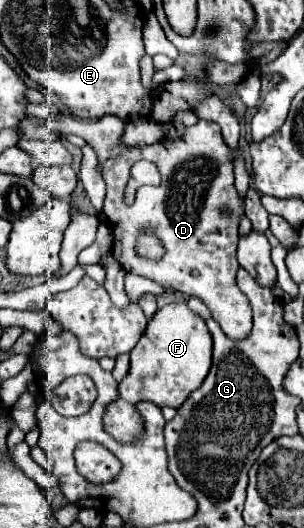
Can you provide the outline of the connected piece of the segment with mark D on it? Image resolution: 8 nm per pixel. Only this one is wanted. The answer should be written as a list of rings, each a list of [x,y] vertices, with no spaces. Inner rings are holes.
[[[63,116],[61,122],[45,120],[45,124],[51,126],[53,130],[59,130],[61,134],[77,134],[95,148],[95,152],[99,156],[99,170],[107,184],[103,210],[111,222],[111,232],[115,236],[113,252],[115,252],[115,258],[121,262],[121,266],[129,274],[145,276],[145,278],[161,284],[163,288],[171,288],[171,290],[183,292],[187,296],[197,296],[211,310],[213,320],[221,326],[221,330],[227,334],[227,338],[231,338],[231,340],[247,338],[247,334],[251,334],[251,306],[235,282],[235,274],[239,270],[236,258],[239,242],[237,229],[240,217],[245,214],[245,198],[241,198],[237,194],[235,174],[233,174],[233,164],[235,164],[239,150],[233,150],[225,144],[219,124],[215,124],[211,120],[199,120],[197,124],[187,126],[183,136],[161,138],[159,142],[155,142],[151,146],[143,146],[143,148],[131,148],[131,146],[119,144],[119,136],[123,132],[125,122],[119,122],[119,118],[111,118],[111,116],[101,118],[99,122],[83,122],[75,116]],[[139,160],[151,160],[157,166],[157,170],[161,174],[161,184],[159,186],[141,186],[135,194],[135,202],[131,206],[127,206],[123,198],[125,198],[125,188],[127,188],[127,180],[129,180],[129,170]],[[223,208],[227,208],[229,214],[223,214]],[[143,230],[151,230],[153,236],[161,240],[161,244],[165,248],[163,258],[151,260],[151,258],[139,256],[135,246],[137,246],[137,240]]]

